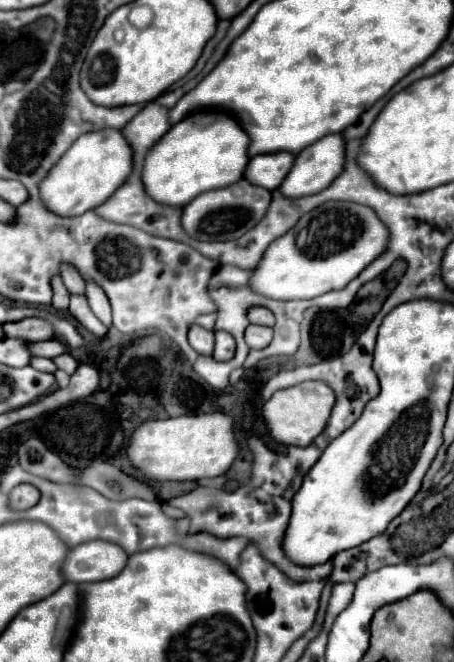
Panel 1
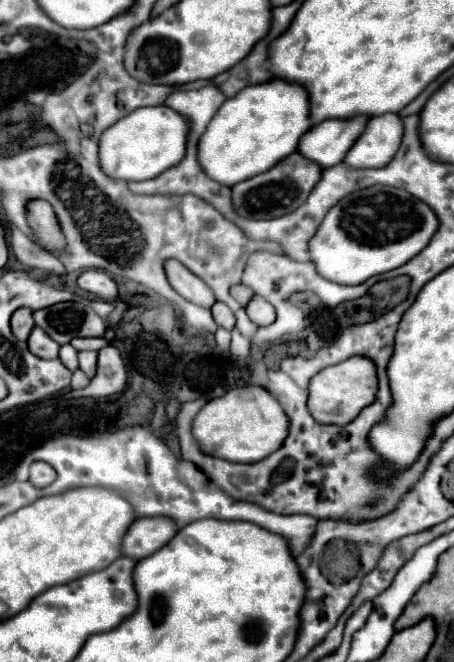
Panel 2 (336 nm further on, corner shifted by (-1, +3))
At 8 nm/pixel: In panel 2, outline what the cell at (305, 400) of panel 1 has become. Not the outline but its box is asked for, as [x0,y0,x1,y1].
[308,356,378,424]

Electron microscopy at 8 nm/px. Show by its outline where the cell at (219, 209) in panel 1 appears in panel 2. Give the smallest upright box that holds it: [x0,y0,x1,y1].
[232,152,322,218]

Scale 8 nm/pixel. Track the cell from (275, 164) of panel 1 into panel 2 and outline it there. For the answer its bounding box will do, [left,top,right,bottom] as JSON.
[298,116,368,168]

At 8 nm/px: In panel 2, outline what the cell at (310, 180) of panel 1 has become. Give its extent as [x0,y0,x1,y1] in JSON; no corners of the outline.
[344,114,404,168]

